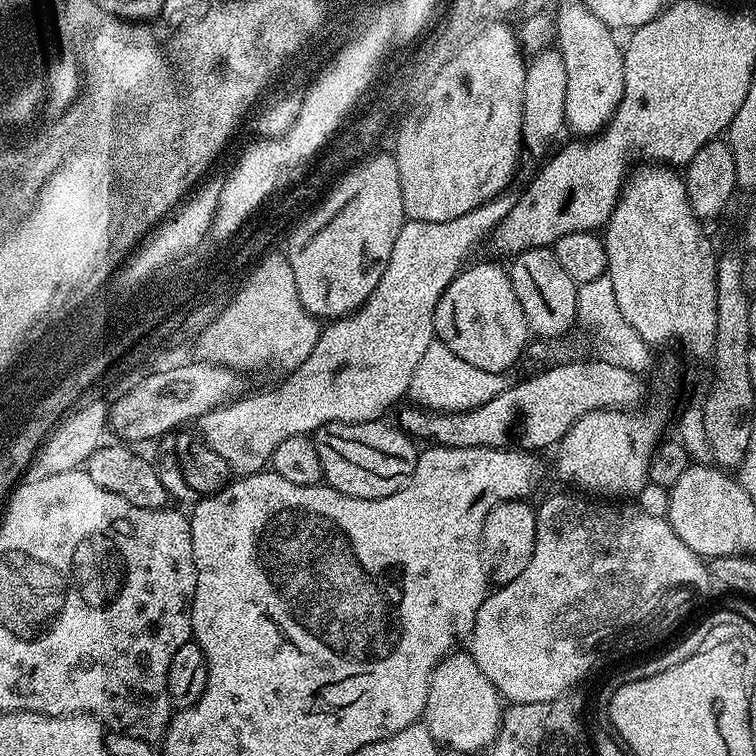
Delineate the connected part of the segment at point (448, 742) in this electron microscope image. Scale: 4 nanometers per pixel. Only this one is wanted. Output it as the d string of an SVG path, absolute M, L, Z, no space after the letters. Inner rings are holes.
M453 651L432 669L422 723L437 745L456 752L485 751L496 739L502 723L502 697L467 651Z

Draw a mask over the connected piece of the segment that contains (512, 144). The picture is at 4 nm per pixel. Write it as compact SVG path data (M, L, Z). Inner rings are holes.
M504 20L491 22L487 26L480 26L472 42L474 44L471 44L468 54L460 54L460 64L456 62L456 64L450 64L446 68L446 78L444 81L435 85L432 82L432 74L427 70L422 76L415 79L415 90L409 95L406 103L407 108L399 117L398 126L400 124L400 129L396 132L396 156L394 155L394 163L398 166L398 174L402 182L404 214L409 220L450 222L454 218L458 218L462 214L482 206L486 201L494 199L495 196L501 195L507 189L504 187L511 182L512 175L516 172L516 163L520 160L520 148L522 152L522 108L520 112L520 96L522 100L522 81L526 76L525 53L522 51L522 45L514 28L511 28L508 22Z

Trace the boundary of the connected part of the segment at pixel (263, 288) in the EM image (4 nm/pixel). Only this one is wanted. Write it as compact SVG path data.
M283 251L272 252L247 269L248 280L232 296L224 309L217 311L214 322L198 337L198 351L205 361L235 368L237 373L256 372L259 368L291 370L314 350L322 328L298 298L294 270Z

